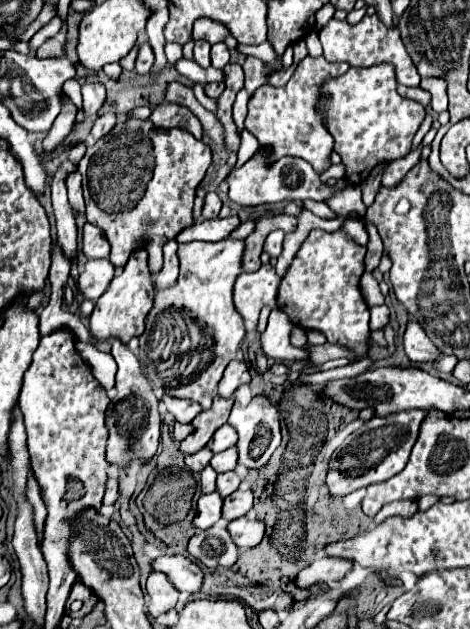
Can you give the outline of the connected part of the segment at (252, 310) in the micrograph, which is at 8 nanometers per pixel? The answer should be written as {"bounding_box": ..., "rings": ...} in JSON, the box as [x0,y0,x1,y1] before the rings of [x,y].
{"bounding_box":[233,265,279,328],"rings":[[[263,265],[255,273],[241,273],[235,281],[233,301],[239,315],[245,319],[247,325],[256,328],[259,313],[263,307],[277,307],[277,287],[279,277],[273,265]]]}

